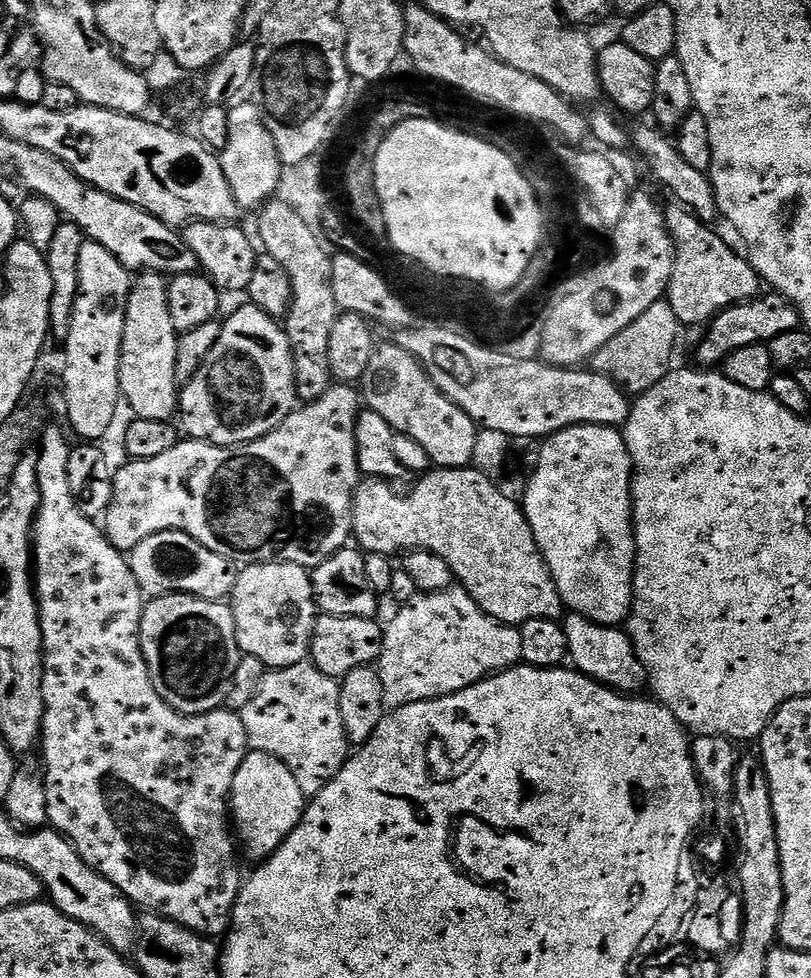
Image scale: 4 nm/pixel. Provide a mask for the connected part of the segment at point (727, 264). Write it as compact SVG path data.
M683 206L671 207L664 208L668 233L674 242L674 270L670 274L666 299L681 325L707 325L722 310L761 295L760 275L748 259L739 251L736 253L715 232L715 227L703 224L693 212Z

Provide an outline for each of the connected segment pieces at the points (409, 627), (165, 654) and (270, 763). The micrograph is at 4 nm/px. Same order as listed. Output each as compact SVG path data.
M453 586L444 592L417 594L410 603L399 609L400 613L384 628L384 649L378 661L382 678L384 707L391 710L414 702L433 700L466 690L487 676L519 665L522 661L522 638L519 627L503 624L487 616L462 587Z
M179 592L169 596L153 596L144 605L140 619L140 645L146 658L154 690L158 690L165 702L187 716L201 716L207 712L223 709L232 689L232 679L238 670L241 650L231 607L219 600L203 600Z
M249 751L242 766L238 766L238 774L234 774L230 820L243 851L244 848L248 851L252 862L267 860L286 842L289 834L300 825L305 807L306 798L286 765L265 752Z

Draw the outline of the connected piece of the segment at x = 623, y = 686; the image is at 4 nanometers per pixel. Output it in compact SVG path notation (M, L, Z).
M567 613L562 623L568 640L569 659L577 671L625 694L638 694L647 687L648 675L645 666L638 658L632 639L625 629L594 623L576 613Z

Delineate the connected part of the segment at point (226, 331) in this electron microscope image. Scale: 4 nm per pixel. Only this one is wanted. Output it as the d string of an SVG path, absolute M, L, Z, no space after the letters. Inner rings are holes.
M244 302L228 321L223 321L218 342L214 342L214 350L210 350L206 362L202 362L202 370L194 374L190 383L183 385L178 396L178 420L185 437L230 448L270 434L280 427L297 404L294 358L288 335L270 314L258 310L258 306L250 302Z

